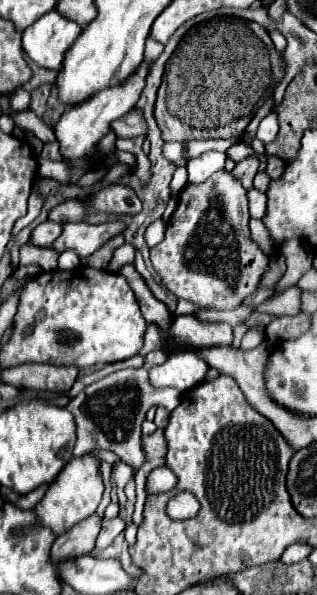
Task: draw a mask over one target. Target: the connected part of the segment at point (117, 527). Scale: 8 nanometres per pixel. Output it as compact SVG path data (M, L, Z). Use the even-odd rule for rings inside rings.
M117 515L113 519L103 519L103 529L97 537L97 543L95 543L95 549L93 549L93 555L97 555L101 549L105 549L107 545L113 543L113 539L125 529L125 521Z

